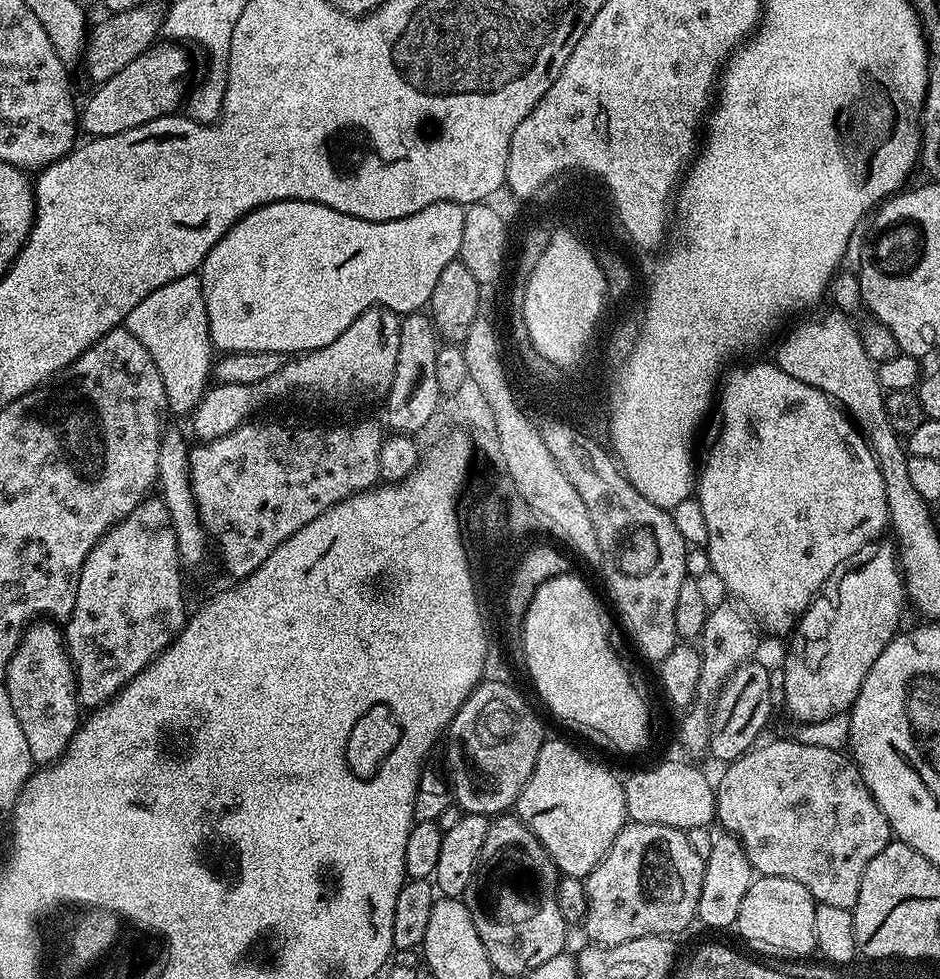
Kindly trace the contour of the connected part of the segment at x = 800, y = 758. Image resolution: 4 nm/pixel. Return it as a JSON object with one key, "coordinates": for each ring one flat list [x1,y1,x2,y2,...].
{"coordinates":[[794,738,772,740,769,744,763,744,753,747,752,751,747,752,745,756,740,756,731,761,725,767,727,769,719,780,717,778,714,786,716,789,717,821,725,827,723,829,729,835,735,836,740,841,753,871,763,876,794,878,794,882,802,882,802,886,806,886,806,890,810,890,810,894,815,898,817,904,838,906,850,910,858,902,858,890,862,882,862,874,866,870,866,866,870,866,870,858,874,858,874,854,882,854,882,850,893,839,892,827,886,818,886,814,882,814,880,802,870,794,866,782,862,782,862,774,856,769,856,764,839,748,810,746,798,742]]}

